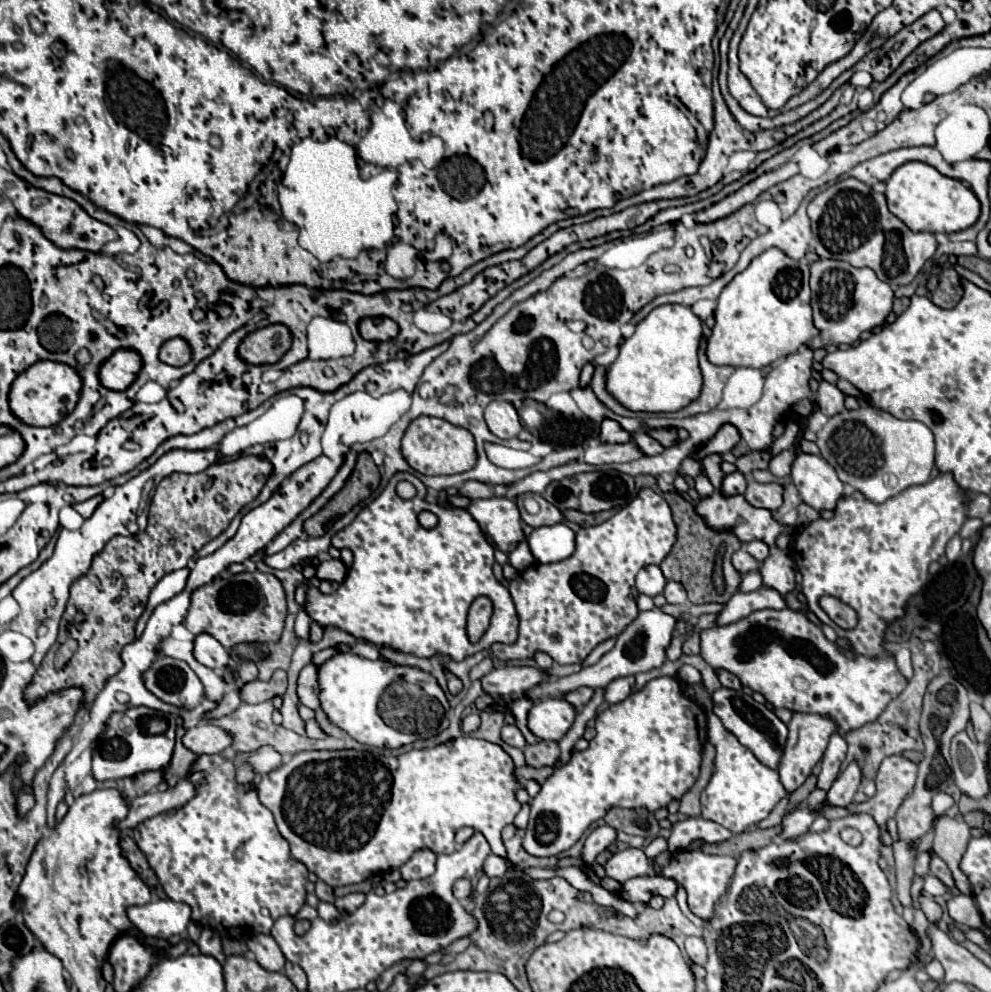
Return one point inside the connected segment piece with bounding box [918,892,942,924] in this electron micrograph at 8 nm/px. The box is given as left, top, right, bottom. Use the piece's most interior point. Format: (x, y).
(933, 912)

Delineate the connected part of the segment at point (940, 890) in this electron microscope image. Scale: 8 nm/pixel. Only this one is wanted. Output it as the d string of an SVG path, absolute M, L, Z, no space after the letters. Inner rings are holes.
M930 874L930 876L924 880L924 892L930 894L930 896L942 896L942 894L948 892L948 886L946 886L944 882L940 882L936 876Z

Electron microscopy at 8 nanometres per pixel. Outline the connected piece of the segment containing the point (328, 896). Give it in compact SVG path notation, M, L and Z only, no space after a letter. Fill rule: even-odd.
M322 880L316 882L316 896L318 896L322 902L334 902L334 900L336 900L332 888L330 888L328 884L324 884Z

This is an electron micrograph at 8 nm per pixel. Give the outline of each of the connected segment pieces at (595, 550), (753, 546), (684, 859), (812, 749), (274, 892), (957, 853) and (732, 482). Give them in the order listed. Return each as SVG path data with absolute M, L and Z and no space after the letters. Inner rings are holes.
M644 488L642 496L634 498L628 506L618 510L612 518L598 526L580 528L576 532L576 552L554 564L540 564L536 562L528 570L520 572L508 586L510 596L516 604L516 612L520 618L520 632L518 640L508 650L498 650L500 660L526 660L532 658L536 652L546 652L558 664L576 664L582 662L598 644L608 638L618 638L624 628L638 616L636 608L636 586L634 576L642 566L660 564L666 554L672 550L676 542L676 526L672 520L670 506L662 496L654 490Z
M758 540L748 542L748 544L746 544L746 552L752 554L758 562L764 562L766 556L768 556L768 548L766 548L766 544L764 544L764 542L758 542Z
M688 850L688 852L678 852L676 856L672 856L670 864L662 870L662 874L666 878L676 880L680 886L684 886L688 894L688 906L698 918L710 920L714 916L714 904L726 894L730 886L734 868L736 868L736 858L732 856L710 856L700 850Z
M798 712L794 714L794 718L788 722L788 740L786 740L786 746L782 750L782 758L780 758L780 764L778 764L780 782L784 784L784 788L788 792L794 792L798 788L798 784L802 784L802 780L806 780L806 776L810 776L812 768L822 758L822 752L826 750L830 736L836 730L838 730L838 726L830 716L798 714Z
M218 754L200 756L192 766L190 780L198 780L198 776L206 772L202 792L198 792L190 804L170 814L158 814L140 822L130 836L154 868L168 898L192 908L192 922L200 928L212 928L220 936L248 940L256 934L270 934L280 916L296 916L306 902L304 886L308 870L302 862L290 856L290 846L278 832L272 812L260 804L256 790L250 786L238 786L234 782L234 772L222 772L222 768L226 768L226 758Z
M940 816L940 820L934 826L932 850L936 852L938 858L942 858L946 862L946 866L950 868L950 872L954 876L956 888L962 894L968 894L968 880L960 872L958 864L960 864L962 852L966 850L966 844L968 844L971 838L970 830L970 826L960 816L957 818Z
M734 472L734 474L728 474L724 476L722 480L722 486L720 486L720 492L724 496L734 496L734 494L742 494L746 490L746 480L742 480L744 476L740 472Z

